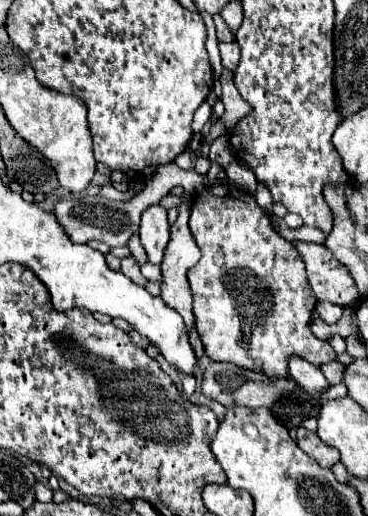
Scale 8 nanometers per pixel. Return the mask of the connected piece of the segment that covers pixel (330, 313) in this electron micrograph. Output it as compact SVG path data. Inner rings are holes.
M317 303L317 311L319 311L321 319L325 323L329 323L329 325L337 323L341 319L341 315L343 315L343 307L337 307L333 303Z

